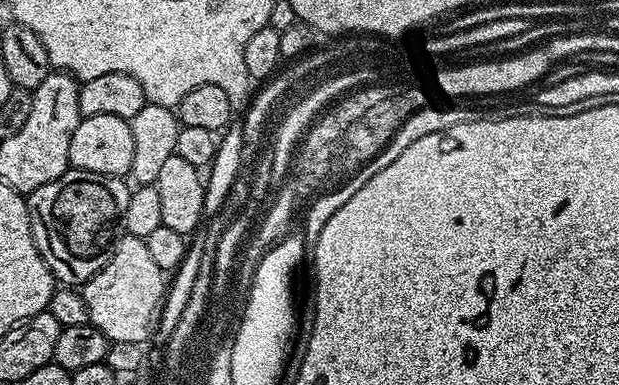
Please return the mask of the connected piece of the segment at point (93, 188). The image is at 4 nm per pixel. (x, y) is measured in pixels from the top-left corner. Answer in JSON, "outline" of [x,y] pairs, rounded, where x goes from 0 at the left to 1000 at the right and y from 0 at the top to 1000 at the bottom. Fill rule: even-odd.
{"outline":[[[115,436],[103,457],[45,506],[48,590],[58,644],[95,735],[137,738],[174,686],[184,639],[200,605],[202,545],[213,496],[200,475],[197,462]]]}

